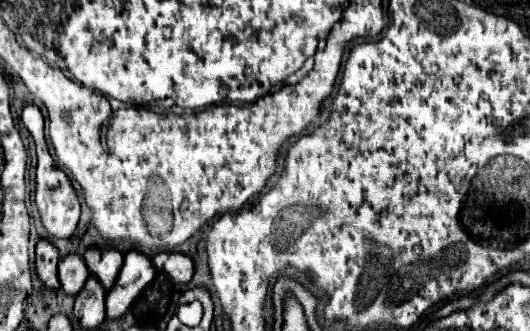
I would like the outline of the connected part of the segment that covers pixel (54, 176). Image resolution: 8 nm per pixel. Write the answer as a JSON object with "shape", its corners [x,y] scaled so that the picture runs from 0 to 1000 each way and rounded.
{"shape":[[[55,314],[43,326],[43,375],[47,387],[58,399],[62,423],[66,423],[66,441],[70,453],[70,489],[66,523],[66,613],[74,628],[74,647],[77,647],[77,665],[81,665],[81,683],[108,719],[130,719],[142,689],[145,689],[145,671],[149,671],[149,598],[142,586],[142,568],[134,556],[134,544],[126,538],[126,526],[104,502],[92,453],[89,453],[89,429],[85,429],[85,405],[81,405],[81,350],[77,350],[77,332],[66,320],[66,314]]]}

